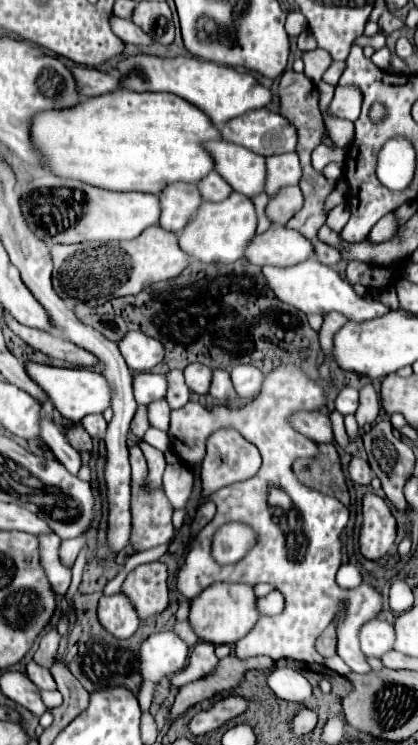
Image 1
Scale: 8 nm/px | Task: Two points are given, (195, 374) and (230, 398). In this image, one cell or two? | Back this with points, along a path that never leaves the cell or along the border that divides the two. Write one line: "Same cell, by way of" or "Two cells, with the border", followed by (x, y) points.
Two cells, with the border (209, 397), (214, 369)

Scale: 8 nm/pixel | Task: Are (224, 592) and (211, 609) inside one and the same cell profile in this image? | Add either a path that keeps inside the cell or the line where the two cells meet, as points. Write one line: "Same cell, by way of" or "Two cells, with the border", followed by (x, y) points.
Same cell, by way of (218, 602)

